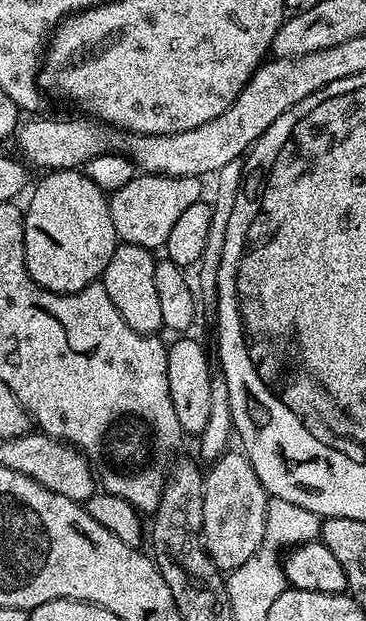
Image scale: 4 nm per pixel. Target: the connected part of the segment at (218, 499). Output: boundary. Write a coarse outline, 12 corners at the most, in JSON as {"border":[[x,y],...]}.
{"border":[[227,450],[204,475],[202,540],[219,571],[267,542],[268,496]]}

